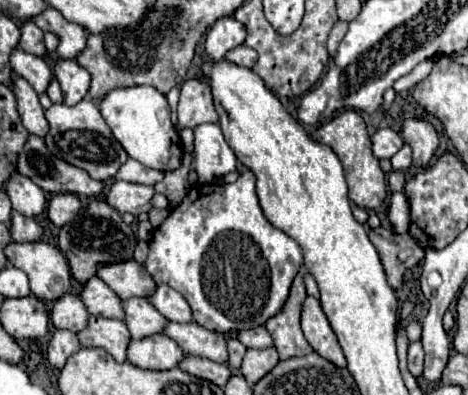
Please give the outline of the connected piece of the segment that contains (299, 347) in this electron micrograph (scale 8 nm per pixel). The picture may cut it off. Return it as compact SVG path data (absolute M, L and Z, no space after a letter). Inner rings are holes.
M299 272L291 284L289 298L281 308L281 312L269 318L269 322L265 322L273 338L273 346L277 348L281 360L289 360L289 358L313 352L309 342L303 340L303 332L299 326L299 312L301 312L301 302L305 294L307 292L303 284L303 272Z

